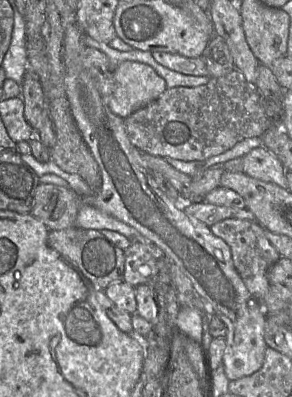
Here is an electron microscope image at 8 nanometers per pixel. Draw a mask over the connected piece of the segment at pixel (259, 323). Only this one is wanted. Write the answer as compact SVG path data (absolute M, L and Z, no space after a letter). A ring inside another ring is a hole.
M77 24L69 26L64 34L63 61L65 65L64 86L71 114L75 124L88 146L101 172L102 183L98 192L91 198L83 198L95 208L130 225L143 237L156 244L165 258L174 262L190 280L197 293L206 302L210 311L216 314L226 325L226 348L222 365L230 381L249 376L258 371L265 359L268 347L264 340L266 312L262 302L254 298L246 288L237 272L227 243L215 236L210 227L195 217L189 216L182 208L183 202L172 201L158 186L142 158L143 152L129 140L124 119L109 109L89 73L79 63L79 53L87 46L82 42L82 32Z

